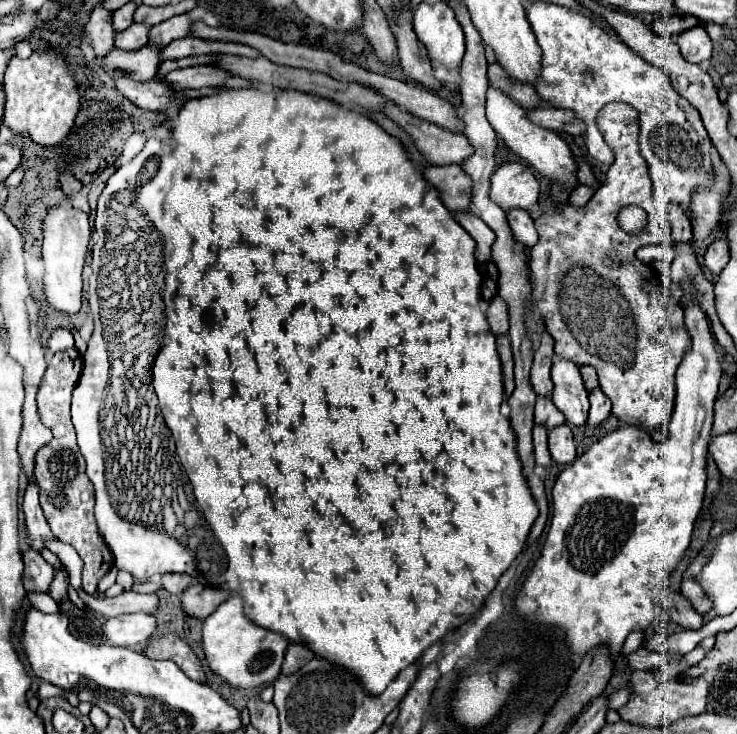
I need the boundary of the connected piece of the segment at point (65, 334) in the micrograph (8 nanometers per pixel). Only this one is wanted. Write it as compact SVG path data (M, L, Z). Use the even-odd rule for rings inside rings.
M56 328L48 338L48 348L52 352L58 352L58 350L64 350L70 346L74 346L74 338L72 338L72 332L68 328Z

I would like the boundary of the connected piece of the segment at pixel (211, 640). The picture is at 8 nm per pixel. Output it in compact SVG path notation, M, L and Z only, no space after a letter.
M232 594L226 602L222 602L222 606L218 606L214 614L210 614L210 618L204 620L202 648L206 654L208 668L228 686L256 688L272 684L276 676L280 676L280 666L288 648L288 640L282 634L252 624L242 614L242 598L238 594Z

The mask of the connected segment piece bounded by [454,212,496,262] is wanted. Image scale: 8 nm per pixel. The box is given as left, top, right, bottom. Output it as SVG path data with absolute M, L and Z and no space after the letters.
M456 212L454 216L460 222L460 226L476 240L478 262L488 262L490 260L490 248L496 240L496 234L474 212Z

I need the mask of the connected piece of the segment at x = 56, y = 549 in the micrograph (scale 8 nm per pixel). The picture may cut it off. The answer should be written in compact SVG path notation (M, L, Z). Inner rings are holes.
M50 540L48 542L48 550L54 552L66 564L66 570L70 574L70 584L78 590L80 588L80 574L82 574L82 560L76 554L76 550L70 548L68 544L62 544L60 540L56 540L56 542Z

